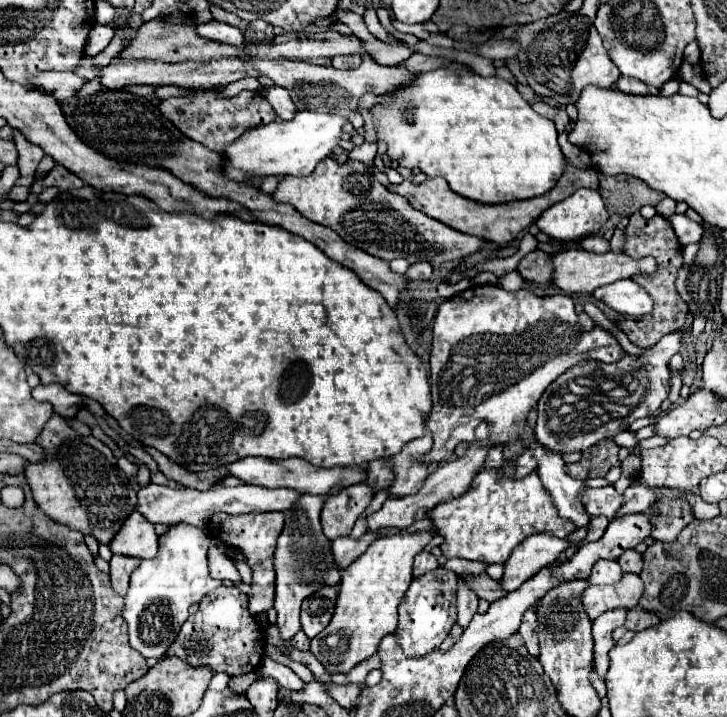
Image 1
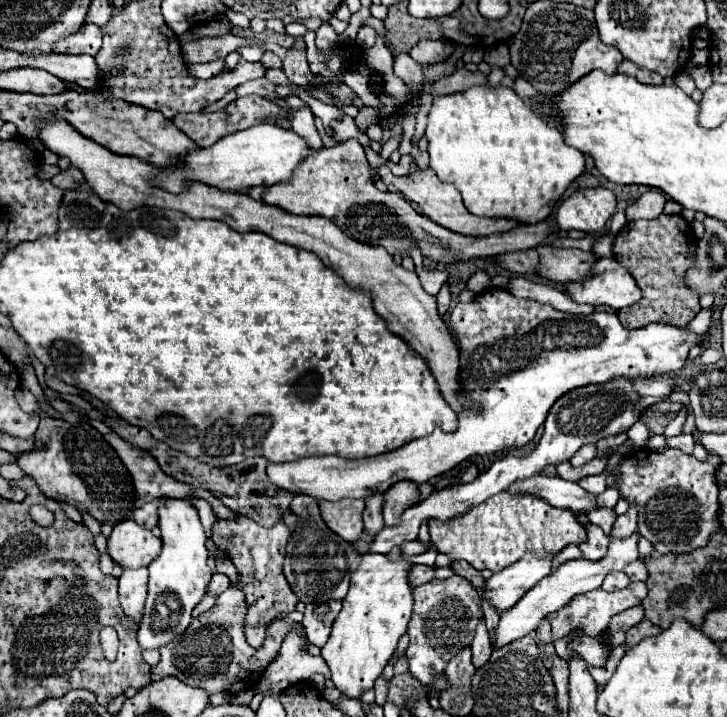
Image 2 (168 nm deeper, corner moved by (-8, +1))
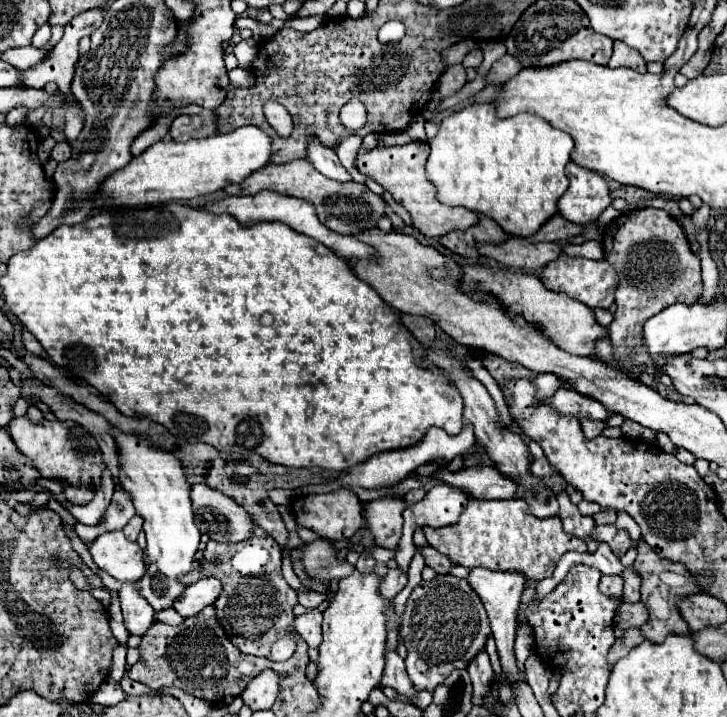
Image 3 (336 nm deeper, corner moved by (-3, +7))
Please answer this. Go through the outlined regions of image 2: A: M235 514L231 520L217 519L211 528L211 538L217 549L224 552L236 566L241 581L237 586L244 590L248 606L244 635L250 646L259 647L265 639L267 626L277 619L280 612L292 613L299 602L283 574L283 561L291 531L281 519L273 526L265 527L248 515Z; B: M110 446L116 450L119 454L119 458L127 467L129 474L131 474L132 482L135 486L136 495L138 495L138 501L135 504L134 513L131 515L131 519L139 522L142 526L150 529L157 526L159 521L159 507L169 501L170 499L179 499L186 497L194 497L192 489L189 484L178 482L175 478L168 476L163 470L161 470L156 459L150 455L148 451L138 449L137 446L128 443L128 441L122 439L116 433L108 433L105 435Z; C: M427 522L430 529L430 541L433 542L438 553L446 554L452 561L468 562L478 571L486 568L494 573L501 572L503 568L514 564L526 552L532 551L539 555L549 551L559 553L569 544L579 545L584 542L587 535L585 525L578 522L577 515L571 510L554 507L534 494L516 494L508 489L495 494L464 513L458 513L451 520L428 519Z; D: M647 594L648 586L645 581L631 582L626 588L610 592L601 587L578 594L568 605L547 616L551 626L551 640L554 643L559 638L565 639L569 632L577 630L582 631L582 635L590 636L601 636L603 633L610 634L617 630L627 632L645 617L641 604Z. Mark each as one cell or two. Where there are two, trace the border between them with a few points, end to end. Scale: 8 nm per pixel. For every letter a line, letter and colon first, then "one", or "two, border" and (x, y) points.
A: one
B: two, border (170, 498), (162, 495), (157, 496), (146, 501), (140, 507), (135, 508)
C: one
D: two, border (640, 605), (637, 604), (616, 613), (607, 623), (607, 632)

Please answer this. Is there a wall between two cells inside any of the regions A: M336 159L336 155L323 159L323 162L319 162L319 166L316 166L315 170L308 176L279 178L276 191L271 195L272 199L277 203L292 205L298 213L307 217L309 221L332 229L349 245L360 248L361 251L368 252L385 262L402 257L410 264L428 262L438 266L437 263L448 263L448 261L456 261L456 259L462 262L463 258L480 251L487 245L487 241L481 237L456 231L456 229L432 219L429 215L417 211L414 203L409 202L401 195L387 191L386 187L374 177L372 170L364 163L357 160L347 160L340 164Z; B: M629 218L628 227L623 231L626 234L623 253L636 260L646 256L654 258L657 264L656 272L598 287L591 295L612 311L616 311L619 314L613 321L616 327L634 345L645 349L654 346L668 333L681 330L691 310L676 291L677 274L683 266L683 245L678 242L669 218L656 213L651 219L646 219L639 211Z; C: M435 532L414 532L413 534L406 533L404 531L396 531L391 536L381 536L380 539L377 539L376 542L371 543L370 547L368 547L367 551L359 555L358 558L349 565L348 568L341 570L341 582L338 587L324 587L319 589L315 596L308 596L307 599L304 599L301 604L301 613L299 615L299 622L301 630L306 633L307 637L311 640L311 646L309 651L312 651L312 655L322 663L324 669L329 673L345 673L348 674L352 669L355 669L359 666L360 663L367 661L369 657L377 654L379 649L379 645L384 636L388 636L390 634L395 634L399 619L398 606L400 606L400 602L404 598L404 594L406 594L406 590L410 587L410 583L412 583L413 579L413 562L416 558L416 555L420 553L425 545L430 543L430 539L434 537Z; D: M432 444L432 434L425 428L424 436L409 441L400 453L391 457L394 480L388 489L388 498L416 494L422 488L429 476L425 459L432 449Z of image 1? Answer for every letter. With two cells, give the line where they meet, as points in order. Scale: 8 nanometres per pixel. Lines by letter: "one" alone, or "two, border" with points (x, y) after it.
A: one
B: two, border (632, 280), (635, 280), (652, 300), (651, 311), (641, 317), (619, 314)
C: two, border (338, 587), (336, 601), (329, 620), (311, 640)
D: one

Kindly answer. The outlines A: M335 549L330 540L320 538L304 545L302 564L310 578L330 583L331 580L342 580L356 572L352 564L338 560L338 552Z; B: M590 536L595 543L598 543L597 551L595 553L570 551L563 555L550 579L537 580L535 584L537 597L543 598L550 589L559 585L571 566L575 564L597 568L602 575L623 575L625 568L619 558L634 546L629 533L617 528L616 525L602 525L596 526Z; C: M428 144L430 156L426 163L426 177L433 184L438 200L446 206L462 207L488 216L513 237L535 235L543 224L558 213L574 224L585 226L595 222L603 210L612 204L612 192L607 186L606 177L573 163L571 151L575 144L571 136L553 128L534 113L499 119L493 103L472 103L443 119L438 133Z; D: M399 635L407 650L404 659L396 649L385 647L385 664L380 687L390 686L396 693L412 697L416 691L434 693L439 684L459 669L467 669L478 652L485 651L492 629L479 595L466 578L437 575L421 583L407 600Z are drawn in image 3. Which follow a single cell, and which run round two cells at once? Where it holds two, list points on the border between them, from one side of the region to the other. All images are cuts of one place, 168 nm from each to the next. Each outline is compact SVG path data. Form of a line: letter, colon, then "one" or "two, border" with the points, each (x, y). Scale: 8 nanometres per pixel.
A: one
B: two, border (598, 543), (604, 542), (619, 557)
C: two, border (571, 161), (565, 166), (569, 182), (566, 190), (558, 198), (557, 208), (559, 212)
D: two, border (404, 659), (406, 674), (413, 684), (415, 691)

